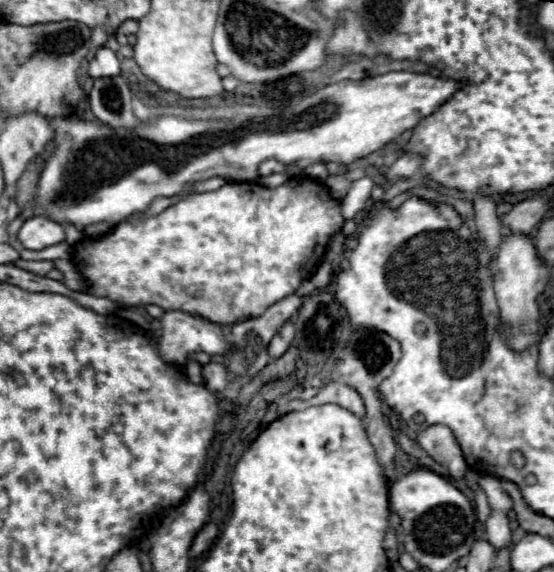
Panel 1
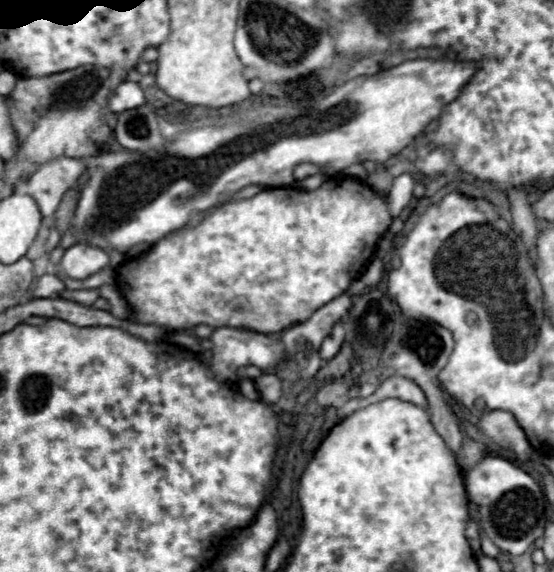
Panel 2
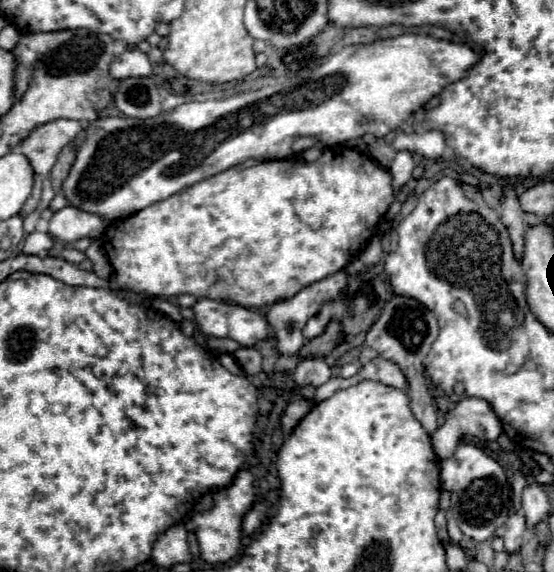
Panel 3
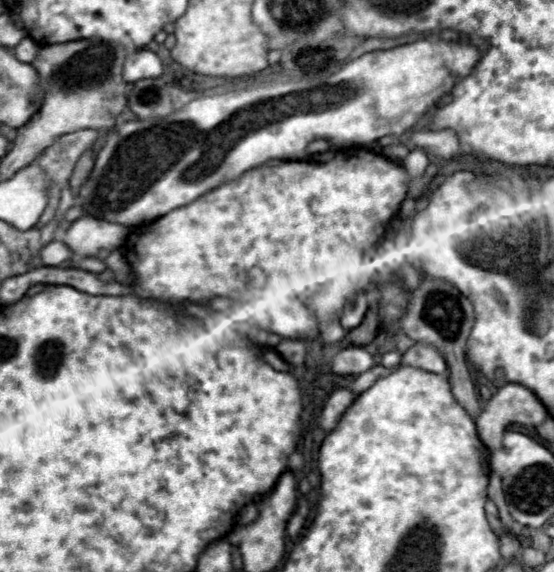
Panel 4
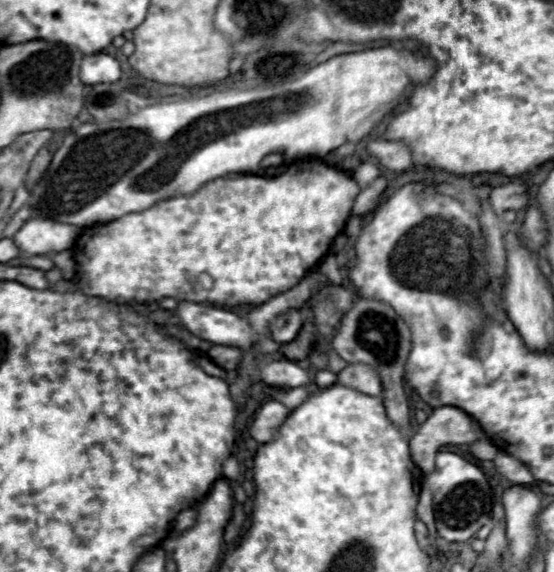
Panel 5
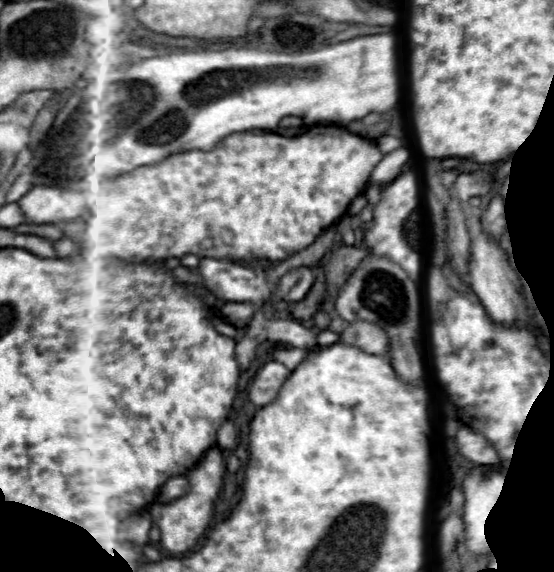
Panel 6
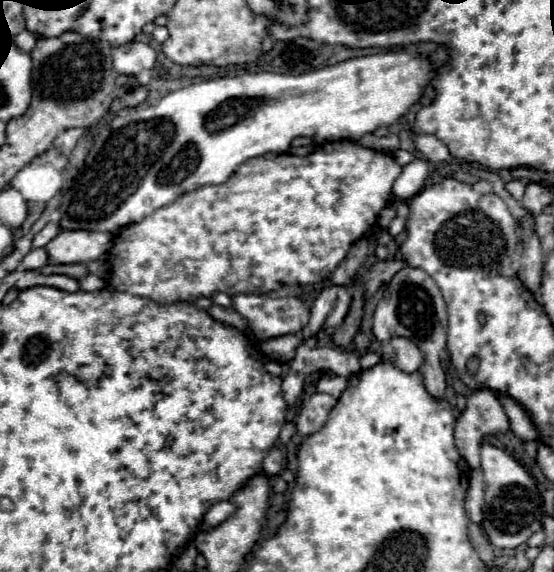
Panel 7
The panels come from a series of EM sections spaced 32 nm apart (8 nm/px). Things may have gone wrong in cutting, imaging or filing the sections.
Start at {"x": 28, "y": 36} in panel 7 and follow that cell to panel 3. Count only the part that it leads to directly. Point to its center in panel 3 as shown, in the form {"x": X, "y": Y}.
{"x": 9, "y": 36}

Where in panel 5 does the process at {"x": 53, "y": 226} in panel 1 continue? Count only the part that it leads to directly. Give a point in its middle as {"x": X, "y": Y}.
{"x": 38, "y": 237}

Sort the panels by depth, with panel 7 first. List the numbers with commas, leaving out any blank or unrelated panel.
7, 6, 5, 4, 3, 2, 1

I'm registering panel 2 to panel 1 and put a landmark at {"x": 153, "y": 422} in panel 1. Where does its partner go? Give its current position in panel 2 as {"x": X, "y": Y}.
{"x": 213, "y": 445}

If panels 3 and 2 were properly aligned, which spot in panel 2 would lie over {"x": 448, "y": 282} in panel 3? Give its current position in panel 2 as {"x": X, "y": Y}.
{"x": 460, "y": 295}

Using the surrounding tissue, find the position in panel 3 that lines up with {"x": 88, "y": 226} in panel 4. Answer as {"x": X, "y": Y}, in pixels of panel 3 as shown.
{"x": 67, "y": 218}

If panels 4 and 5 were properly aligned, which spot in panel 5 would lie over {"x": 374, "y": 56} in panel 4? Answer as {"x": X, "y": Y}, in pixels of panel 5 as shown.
{"x": 342, "y": 59}

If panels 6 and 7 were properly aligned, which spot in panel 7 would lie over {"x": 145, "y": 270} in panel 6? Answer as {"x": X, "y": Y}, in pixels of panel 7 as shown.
{"x": 179, "y": 311}

